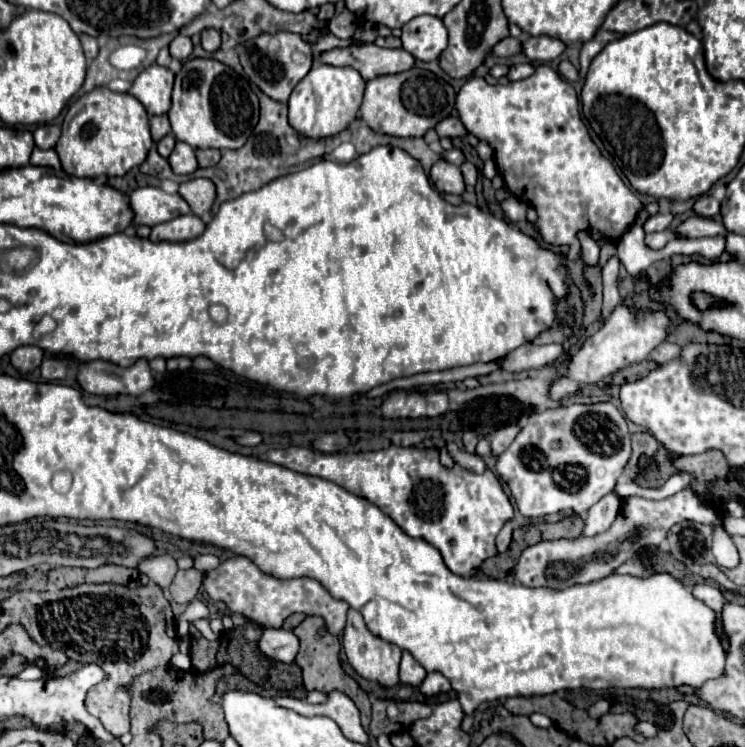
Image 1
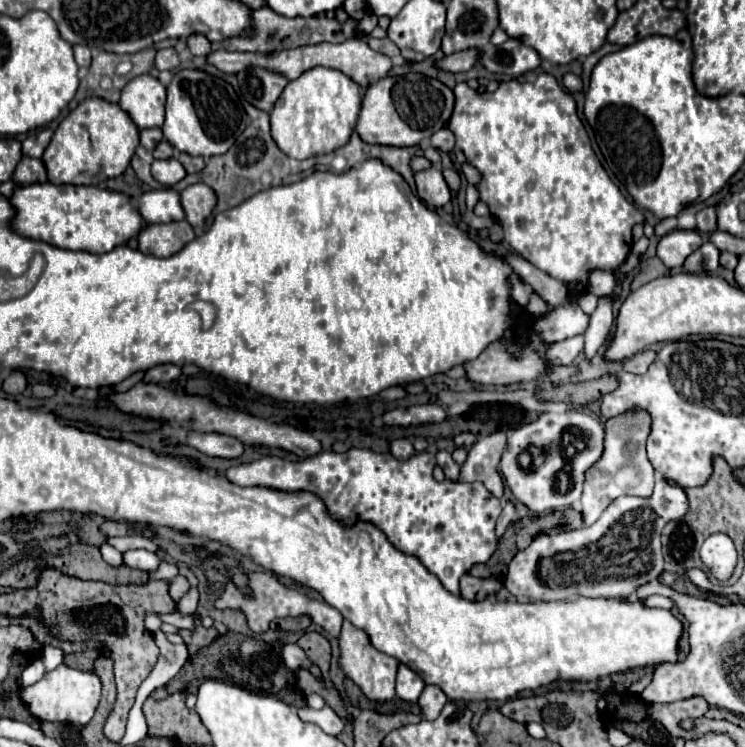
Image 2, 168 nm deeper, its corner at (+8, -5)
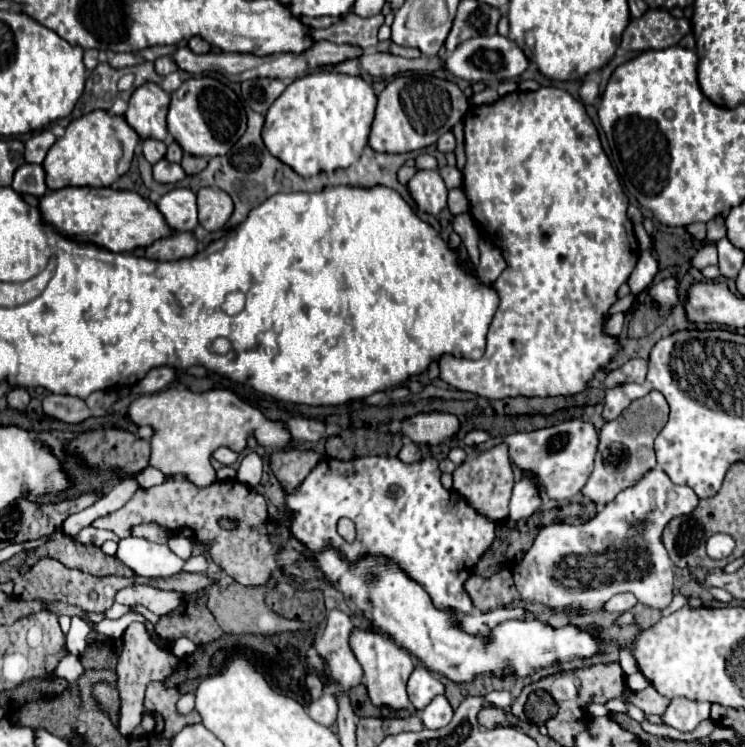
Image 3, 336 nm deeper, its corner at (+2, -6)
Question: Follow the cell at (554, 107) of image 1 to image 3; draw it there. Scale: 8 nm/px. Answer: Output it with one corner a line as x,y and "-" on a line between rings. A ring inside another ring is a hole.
541,86
535,92
511,92
503,98
499,98
493,104
483,104
483,106
471,106
463,118
465,124
465,156
467,164
463,170
463,190
469,198
469,212
475,220
475,226
491,244
501,248
507,268
503,274
493,282
493,288
499,294
499,308
497,314
491,322
489,334
487,334
487,350
481,360
457,360
453,356
443,356
439,362
441,378
455,386
457,390
467,390
473,394
479,394
489,400
499,400
499,398
511,398
511,396
559,396
559,394
577,394
587,388
587,382
593,378
593,374
609,362
609,358
619,350
619,344
615,338
609,338
603,334
603,322
609,306
617,300
617,290
623,282
627,282
631,270
637,264
639,256
639,244
635,238
633,224
627,216
627,206
629,200
619,184
619,178
605,156
597,128
593,126
591,118
585,112
585,106
575,100
569,92
557,86

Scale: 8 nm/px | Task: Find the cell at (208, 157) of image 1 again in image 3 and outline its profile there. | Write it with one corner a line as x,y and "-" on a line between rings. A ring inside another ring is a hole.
185,154
183,160
181,160
181,166
187,174
199,174
203,168
205,168
205,158
197,158
197,156
191,156
191,154

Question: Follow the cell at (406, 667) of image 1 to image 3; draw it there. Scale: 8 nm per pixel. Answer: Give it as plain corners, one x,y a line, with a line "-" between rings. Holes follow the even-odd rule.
415,666
407,682
407,694
417,710
423,710
437,694
443,694
443,682
423,666

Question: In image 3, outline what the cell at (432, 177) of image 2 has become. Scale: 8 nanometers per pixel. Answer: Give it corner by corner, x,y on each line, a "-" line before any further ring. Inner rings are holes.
419,170
409,180
409,192
417,202
419,210
439,214
447,206
447,186
437,170

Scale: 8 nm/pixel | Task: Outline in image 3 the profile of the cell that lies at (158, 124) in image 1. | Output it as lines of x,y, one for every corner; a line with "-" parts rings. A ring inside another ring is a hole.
147,138
147,140
143,140
141,146
143,146
143,156
145,156
151,164
159,162
159,160
165,156
165,150
167,150
165,142
155,140
155,138

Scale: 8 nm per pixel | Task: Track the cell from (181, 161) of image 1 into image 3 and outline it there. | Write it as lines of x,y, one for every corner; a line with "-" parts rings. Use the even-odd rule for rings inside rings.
159,160
153,166
153,178
161,184
175,184
185,178
185,172
183,172
181,164
171,164
167,160

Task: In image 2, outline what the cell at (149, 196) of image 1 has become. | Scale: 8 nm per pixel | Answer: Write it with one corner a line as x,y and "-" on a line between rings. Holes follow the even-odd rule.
157,189
147,191
139,199
139,211
145,223
167,223
167,221
181,221
185,219
179,191
175,189

